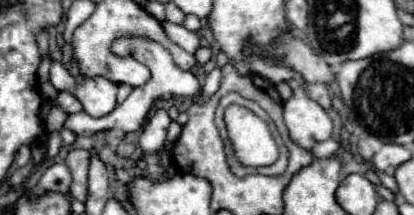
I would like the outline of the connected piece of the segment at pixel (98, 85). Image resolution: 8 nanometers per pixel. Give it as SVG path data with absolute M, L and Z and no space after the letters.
M61 62L51 64L51 84L57 90L65 90L73 94L89 116L101 118L115 108L117 84L107 76L73 76Z

